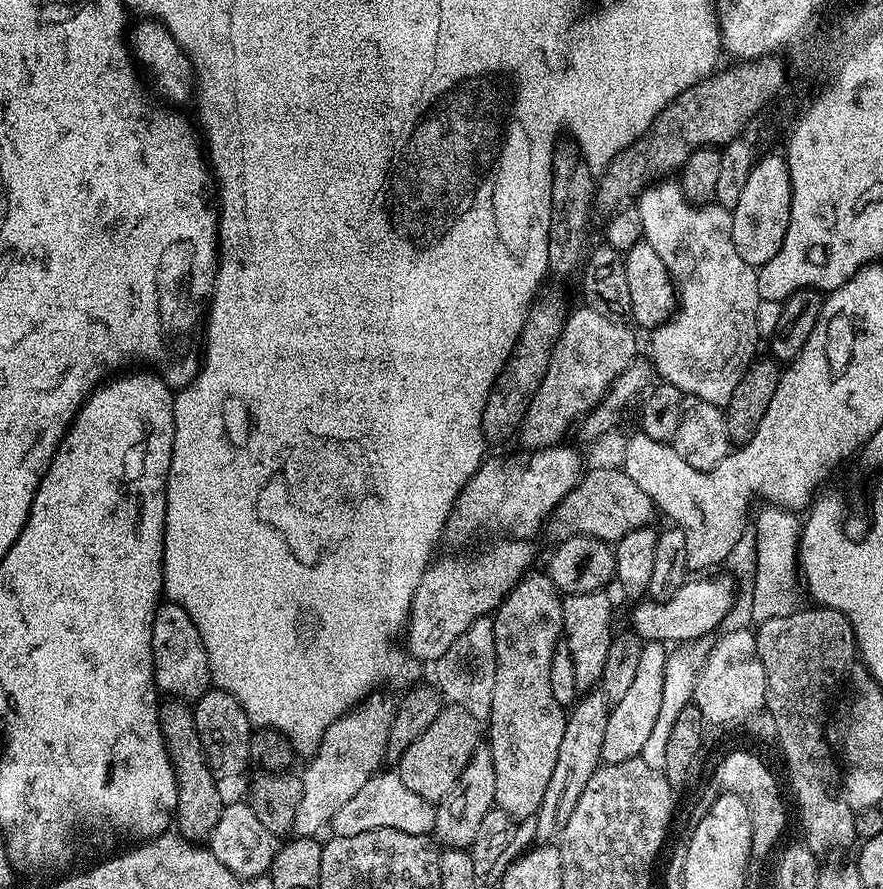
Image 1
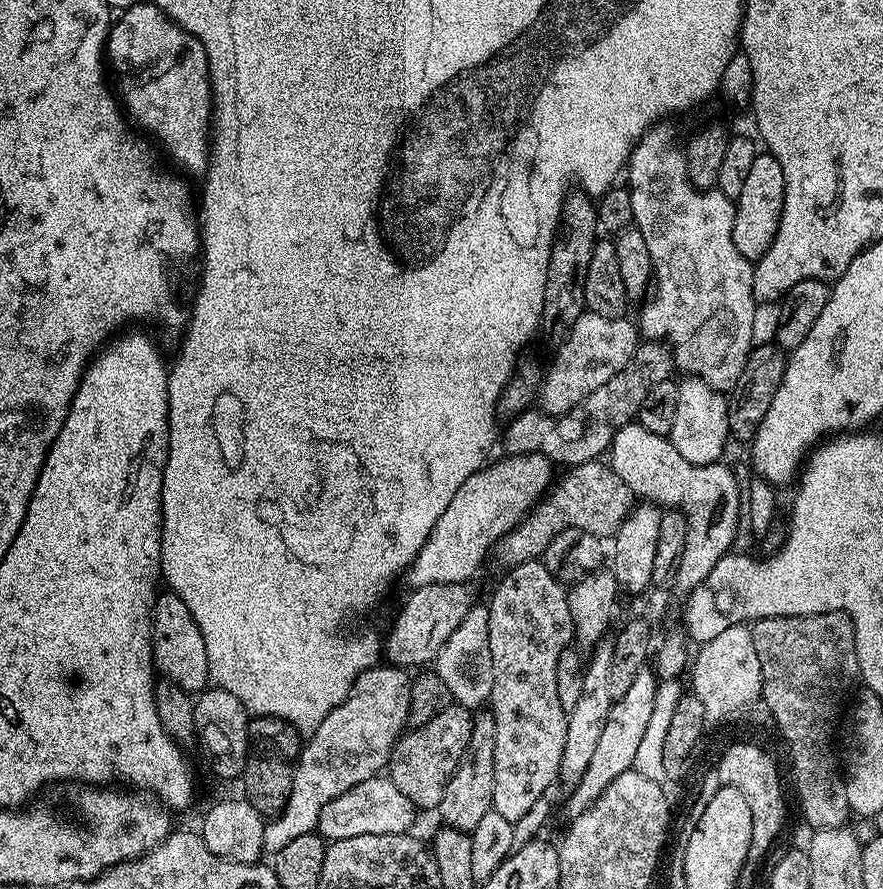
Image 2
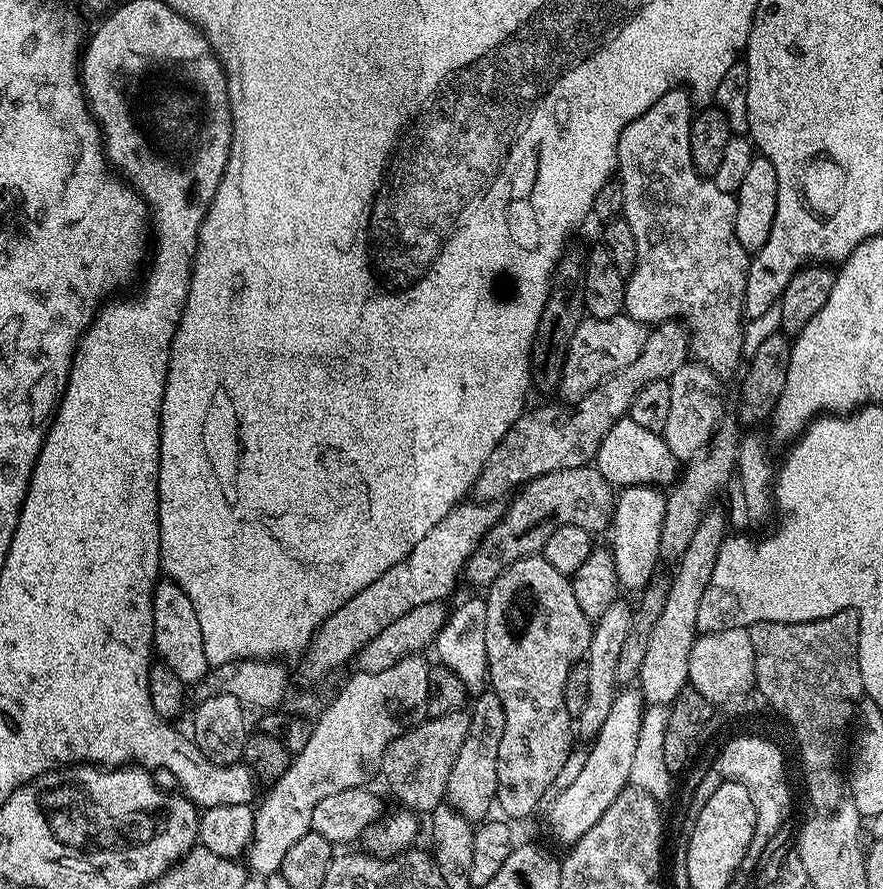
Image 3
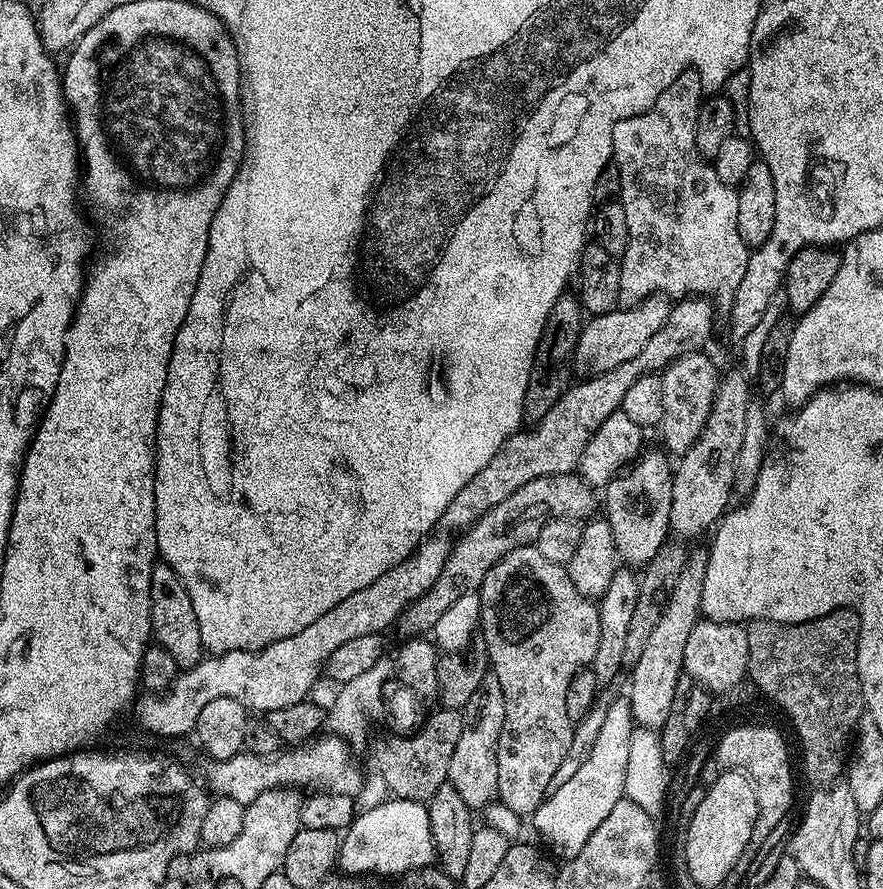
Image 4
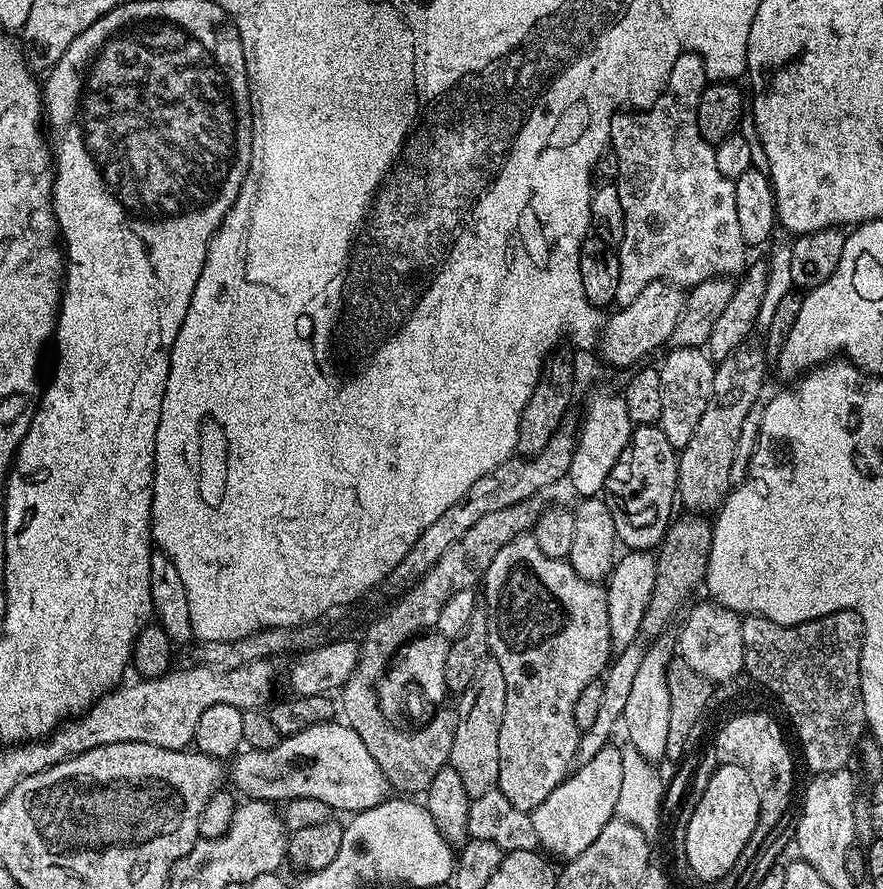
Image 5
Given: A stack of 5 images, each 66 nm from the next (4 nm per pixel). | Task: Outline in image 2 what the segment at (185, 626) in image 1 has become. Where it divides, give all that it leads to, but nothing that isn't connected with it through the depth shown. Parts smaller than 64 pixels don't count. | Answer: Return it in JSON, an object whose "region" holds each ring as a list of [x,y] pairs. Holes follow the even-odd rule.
{"region":[[[164,590],[152,603],[152,658],[154,668],[163,679],[182,686],[189,694],[199,694],[209,687],[206,642],[202,642],[200,624],[194,622],[186,602],[171,590]]]}

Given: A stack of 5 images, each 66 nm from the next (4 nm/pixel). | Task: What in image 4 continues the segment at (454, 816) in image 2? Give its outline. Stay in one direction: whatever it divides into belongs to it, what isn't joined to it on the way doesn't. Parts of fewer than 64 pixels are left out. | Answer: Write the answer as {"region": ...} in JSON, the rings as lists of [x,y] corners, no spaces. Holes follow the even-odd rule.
{"region":[[[485,675],[484,681],[478,686],[478,690],[474,690],[474,694],[470,698],[470,702],[466,702],[466,706],[462,709],[464,725],[462,726],[462,735],[458,737],[458,746],[454,746],[454,754],[450,757],[450,770],[448,771],[448,783],[452,784],[458,794],[462,797],[462,802],[466,802],[466,806],[473,810],[483,810],[497,799],[496,791],[498,790],[498,738],[502,734],[502,726],[506,722],[506,698],[502,694],[502,686],[498,682],[498,678],[494,675]]]}

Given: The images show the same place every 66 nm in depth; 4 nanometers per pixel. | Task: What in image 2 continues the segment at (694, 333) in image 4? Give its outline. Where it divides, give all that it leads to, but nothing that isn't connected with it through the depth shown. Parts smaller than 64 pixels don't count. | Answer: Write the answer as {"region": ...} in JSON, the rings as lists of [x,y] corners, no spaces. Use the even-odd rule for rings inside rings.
{"region":[[[644,340],[637,343],[632,361],[610,382],[598,386],[581,404],[574,406],[564,416],[549,416],[543,410],[521,412],[511,417],[508,433],[504,436],[504,452],[509,456],[524,456],[528,452],[537,452],[553,465],[575,466],[591,460],[600,460],[612,446],[614,434],[622,426],[633,423],[640,415],[640,407],[646,394],[658,382],[671,380],[674,376],[672,349],[667,343],[659,340]]]}

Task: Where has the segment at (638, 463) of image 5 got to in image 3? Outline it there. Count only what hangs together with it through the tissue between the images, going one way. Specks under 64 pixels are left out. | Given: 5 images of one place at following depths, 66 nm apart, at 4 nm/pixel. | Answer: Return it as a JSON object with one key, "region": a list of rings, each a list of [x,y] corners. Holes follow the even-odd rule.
{"region":[[[631,484],[629,488],[619,489],[616,497],[616,508],[612,512],[610,547],[614,558],[614,570],[618,574],[620,588],[629,588],[633,594],[648,587],[652,577],[657,575],[656,564],[661,563],[660,543],[662,542],[662,521],[666,519],[666,495],[659,487],[651,484]]]}

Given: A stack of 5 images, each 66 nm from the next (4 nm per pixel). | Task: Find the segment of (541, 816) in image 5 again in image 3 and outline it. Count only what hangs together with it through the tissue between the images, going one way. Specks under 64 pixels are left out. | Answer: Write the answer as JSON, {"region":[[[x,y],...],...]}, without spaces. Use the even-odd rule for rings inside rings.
{"region":[[[626,688],[617,693],[613,706],[610,706],[609,716],[593,739],[593,746],[589,747],[587,760],[579,777],[548,807],[550,826],[557,838],[566,842],[565,845],[574,844],[586,834],[614,802],[617,794],[629,785],[631,763],[634,762],[645,707],[644,697],[639,689]]]}

